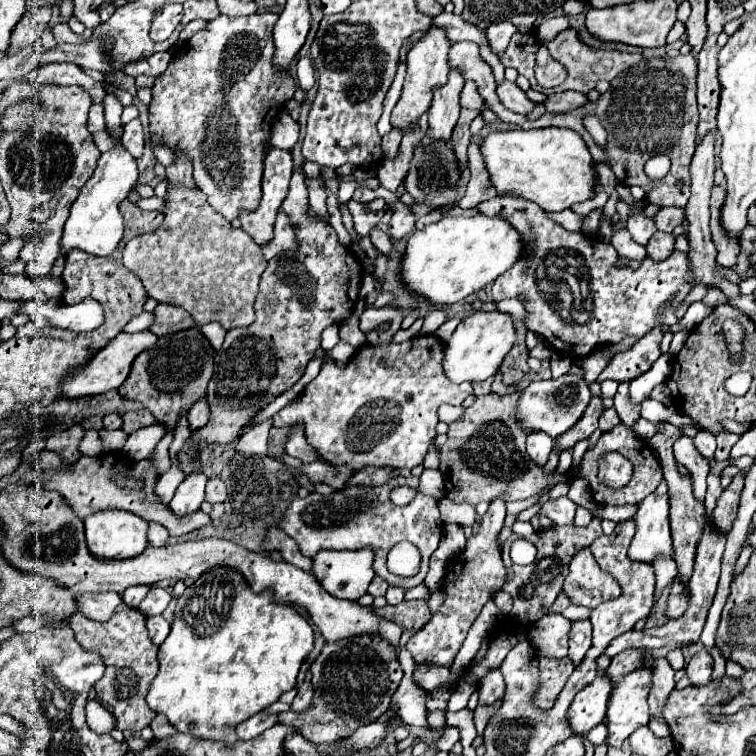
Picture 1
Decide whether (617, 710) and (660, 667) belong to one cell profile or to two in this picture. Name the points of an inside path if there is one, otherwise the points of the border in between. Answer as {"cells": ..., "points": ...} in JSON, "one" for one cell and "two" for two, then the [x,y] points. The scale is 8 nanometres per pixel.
{"cells":"two","points":[[648,666],[651,668],[651,686],[647,701],[649,704],[649,711],[651,717]]}

